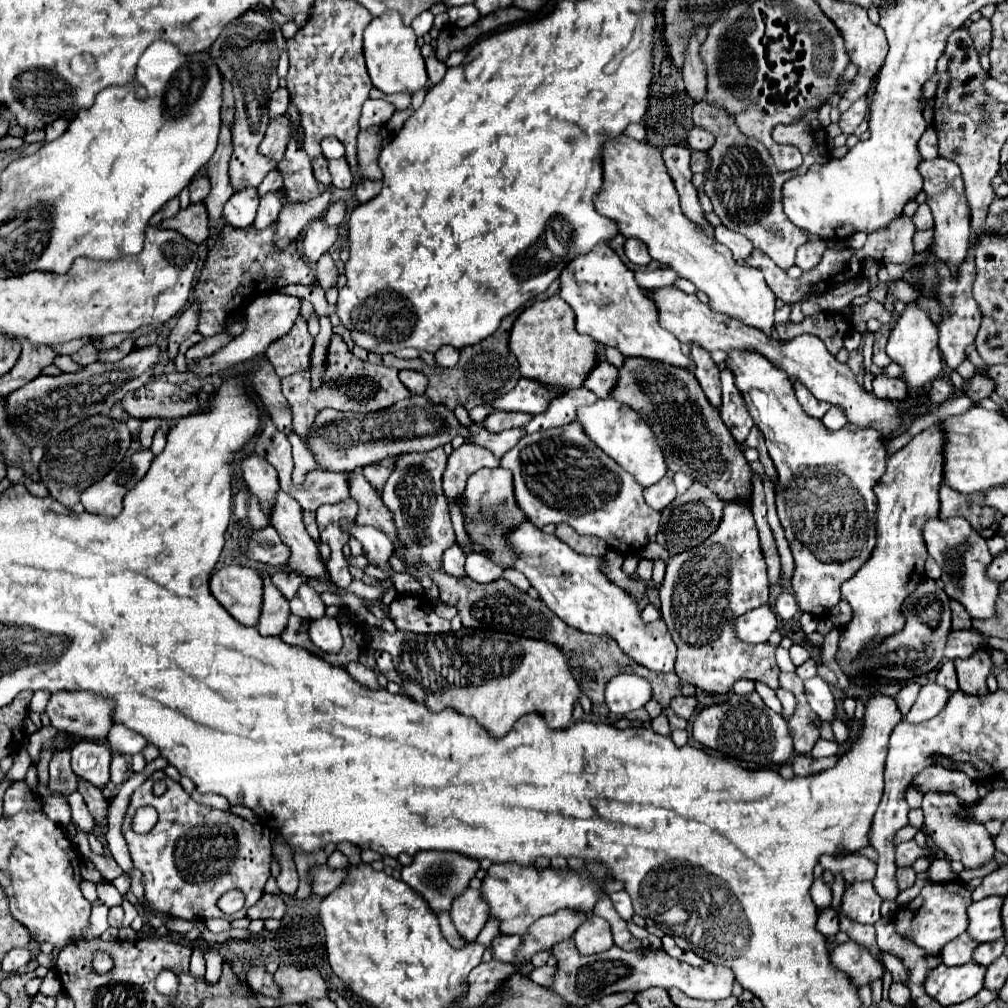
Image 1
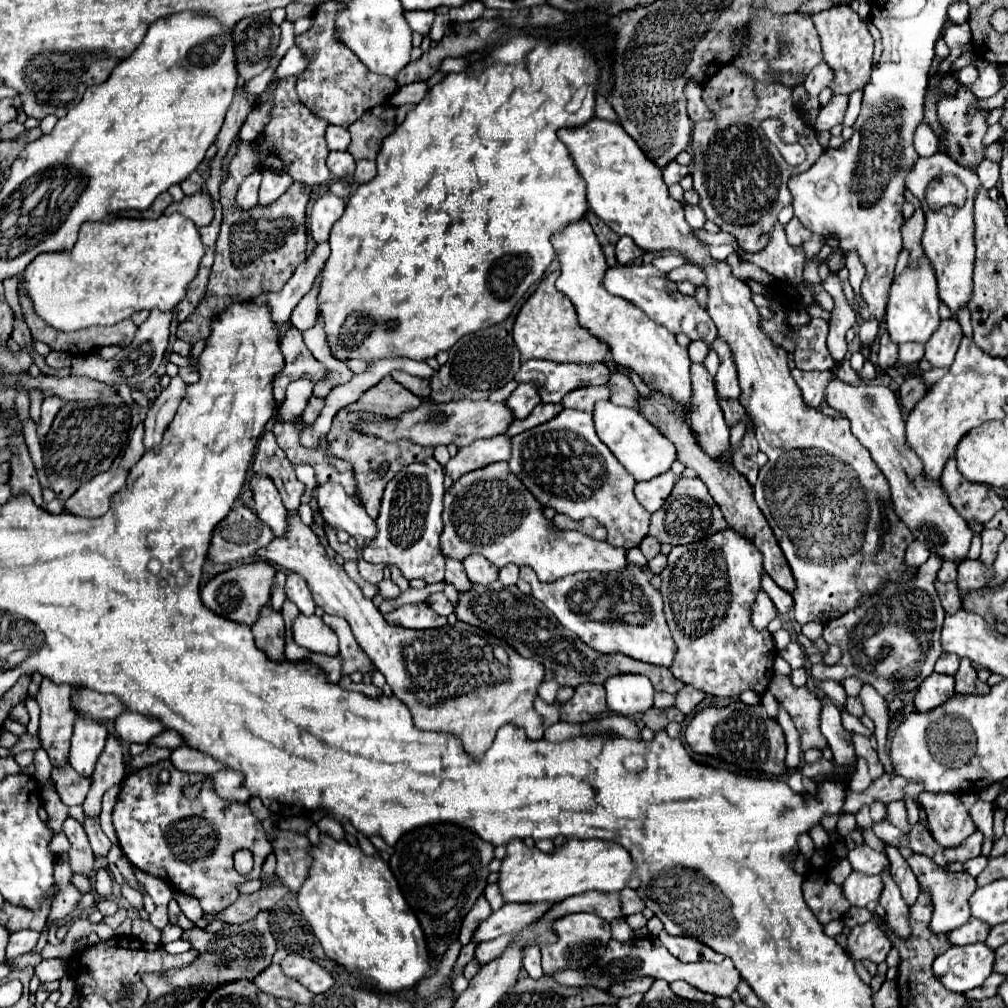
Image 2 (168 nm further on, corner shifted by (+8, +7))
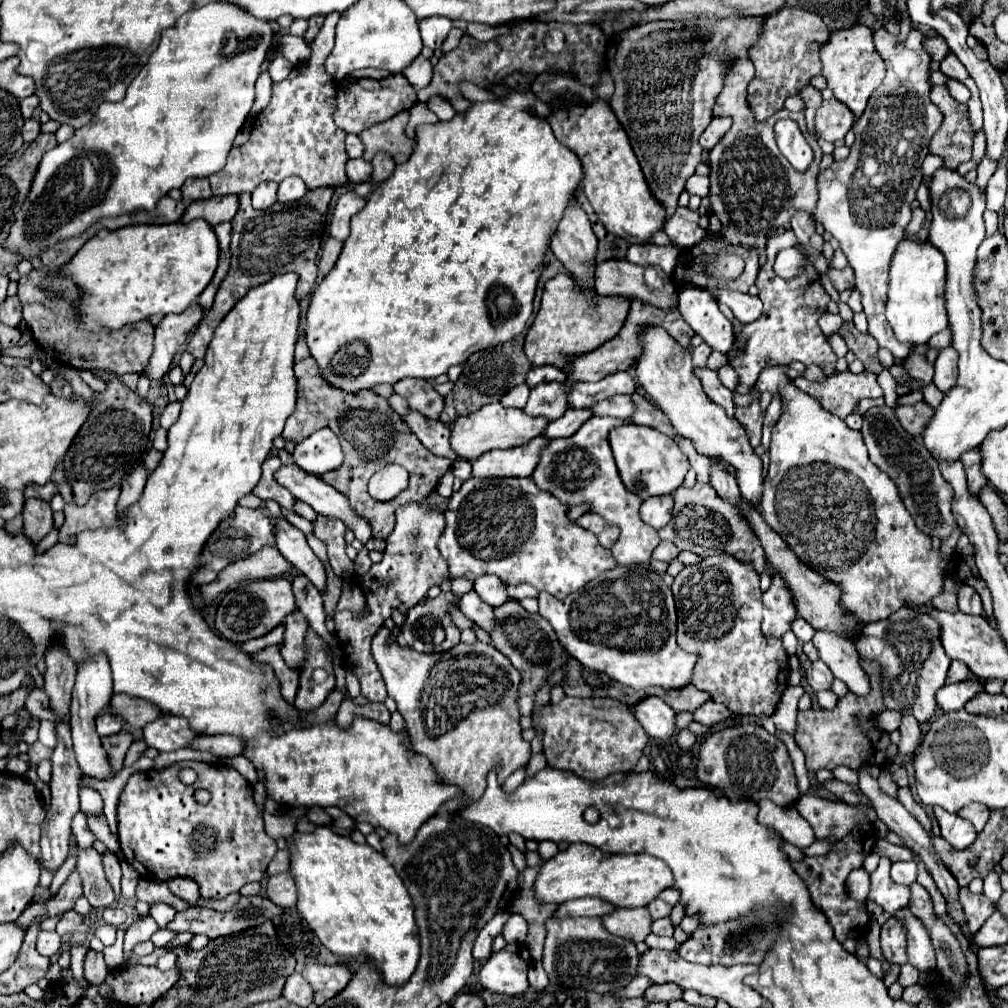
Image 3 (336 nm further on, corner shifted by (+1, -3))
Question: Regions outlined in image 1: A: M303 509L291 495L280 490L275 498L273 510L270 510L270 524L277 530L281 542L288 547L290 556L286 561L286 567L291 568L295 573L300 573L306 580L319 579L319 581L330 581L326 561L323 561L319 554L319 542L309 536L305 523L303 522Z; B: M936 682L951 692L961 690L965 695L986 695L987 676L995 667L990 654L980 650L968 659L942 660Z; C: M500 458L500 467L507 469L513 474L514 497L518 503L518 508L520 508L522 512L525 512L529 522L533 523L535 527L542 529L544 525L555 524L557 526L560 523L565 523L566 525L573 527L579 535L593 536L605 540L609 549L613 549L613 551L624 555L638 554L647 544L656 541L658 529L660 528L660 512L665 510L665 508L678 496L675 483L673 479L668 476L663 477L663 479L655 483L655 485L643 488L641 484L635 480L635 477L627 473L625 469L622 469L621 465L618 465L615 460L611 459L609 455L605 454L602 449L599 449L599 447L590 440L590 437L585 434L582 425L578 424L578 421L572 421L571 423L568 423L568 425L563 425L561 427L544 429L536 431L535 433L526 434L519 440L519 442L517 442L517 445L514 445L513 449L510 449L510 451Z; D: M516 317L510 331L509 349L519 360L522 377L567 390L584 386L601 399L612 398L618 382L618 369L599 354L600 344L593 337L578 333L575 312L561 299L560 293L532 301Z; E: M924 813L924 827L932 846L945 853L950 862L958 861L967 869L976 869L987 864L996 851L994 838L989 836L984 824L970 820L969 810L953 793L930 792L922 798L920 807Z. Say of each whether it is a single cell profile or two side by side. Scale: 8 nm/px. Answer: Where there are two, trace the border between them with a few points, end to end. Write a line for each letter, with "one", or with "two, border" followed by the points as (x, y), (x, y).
A: one
B: two, border (954, 660), (954, 669), (959, 689)
C: two, border (643, 488), (642, 496), (644, 500), (654, 510), (659, 512)
D: two, border (602, 356), (585, 377), (582, 382), (583, 385)
E: one

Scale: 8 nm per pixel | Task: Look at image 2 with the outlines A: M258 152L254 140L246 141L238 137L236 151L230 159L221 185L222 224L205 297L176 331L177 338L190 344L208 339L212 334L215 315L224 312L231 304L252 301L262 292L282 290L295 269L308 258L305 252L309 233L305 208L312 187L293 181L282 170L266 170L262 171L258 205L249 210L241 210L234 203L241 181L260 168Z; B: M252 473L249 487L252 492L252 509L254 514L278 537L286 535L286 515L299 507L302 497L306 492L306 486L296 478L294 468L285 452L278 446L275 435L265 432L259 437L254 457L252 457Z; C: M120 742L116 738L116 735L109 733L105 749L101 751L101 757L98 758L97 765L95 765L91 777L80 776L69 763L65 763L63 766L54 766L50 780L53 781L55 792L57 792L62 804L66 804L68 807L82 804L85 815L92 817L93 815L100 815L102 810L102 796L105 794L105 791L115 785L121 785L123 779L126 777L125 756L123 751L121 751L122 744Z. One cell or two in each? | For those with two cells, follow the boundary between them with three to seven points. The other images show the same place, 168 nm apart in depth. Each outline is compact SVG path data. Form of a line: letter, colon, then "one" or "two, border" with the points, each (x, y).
A: two, border (293, 181), (275, 201), (263, 206), (258, 205)
B: two, border (252, 472), (264, 473), (270, 479), (280, 495), (282, 503), (288, 510)
C: two, border (91, 777), (91, 785), (82, 803)

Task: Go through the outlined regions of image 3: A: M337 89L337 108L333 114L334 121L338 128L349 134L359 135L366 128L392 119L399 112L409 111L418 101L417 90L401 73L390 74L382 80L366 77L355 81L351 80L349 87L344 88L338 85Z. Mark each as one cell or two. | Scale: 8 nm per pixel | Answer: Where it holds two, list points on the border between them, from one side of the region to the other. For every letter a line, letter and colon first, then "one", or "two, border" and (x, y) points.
A: one

